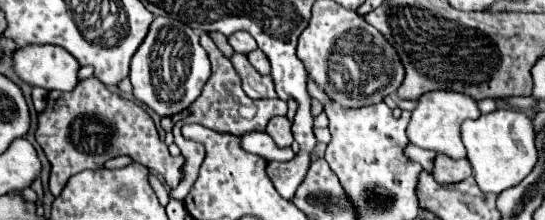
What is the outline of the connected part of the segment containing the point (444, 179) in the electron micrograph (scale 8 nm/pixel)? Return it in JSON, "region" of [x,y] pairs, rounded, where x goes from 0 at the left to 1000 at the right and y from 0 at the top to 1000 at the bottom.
{"region":[[[804,700],[796,727],[796,773],[793,800],[807,827],[807,836],[837,836],[848,827],[851,809],[866,800],[866,755],[855,718],[848,727],[833,727],[818,700]]]}

